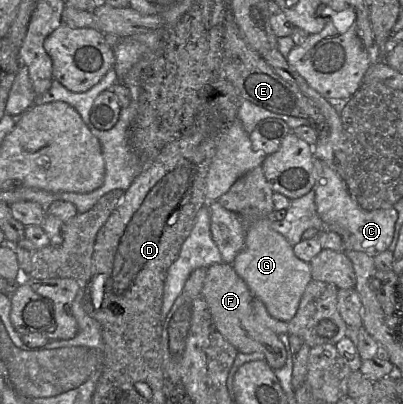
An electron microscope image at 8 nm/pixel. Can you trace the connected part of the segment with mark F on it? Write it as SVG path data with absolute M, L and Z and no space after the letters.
M221 262L207 268L203 296L218 331L238 352L263 353L273 369L285 365L288 353L283 342L278 334L258 321L253 308L254 295L232 264Z

